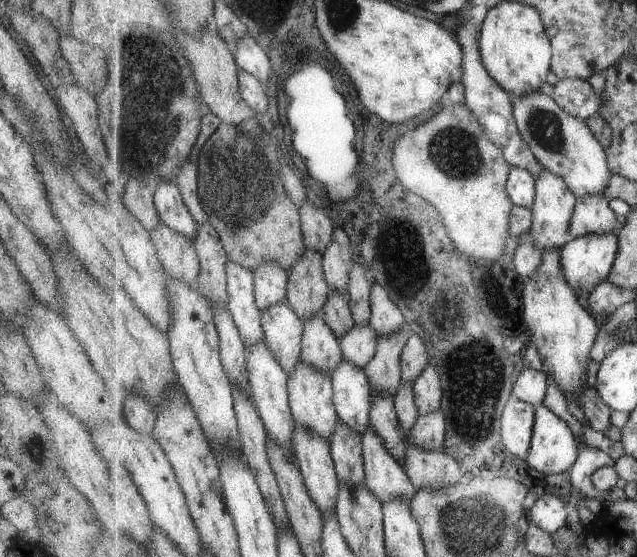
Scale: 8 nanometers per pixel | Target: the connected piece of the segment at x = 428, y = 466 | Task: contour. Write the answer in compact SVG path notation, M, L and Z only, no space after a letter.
M411 444L407 448L404 468L418 490L423 487L455 485L463 477L459 462L451 455L419 449L417 445Z

